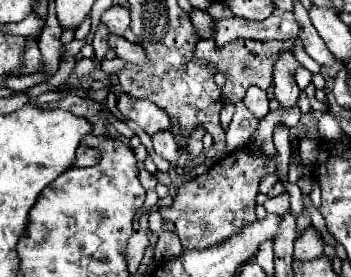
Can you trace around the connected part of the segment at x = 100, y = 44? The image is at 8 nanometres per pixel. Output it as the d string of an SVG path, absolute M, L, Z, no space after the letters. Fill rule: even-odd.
M101 23L99 29L97 29L97 33L95 33L95 39L93 39L93 49L95 49L95 59L97 59L97 61L103 61L107 49L109 49L109 45L107 45L107 35L109 35L109 31L107 31L107 27Z

